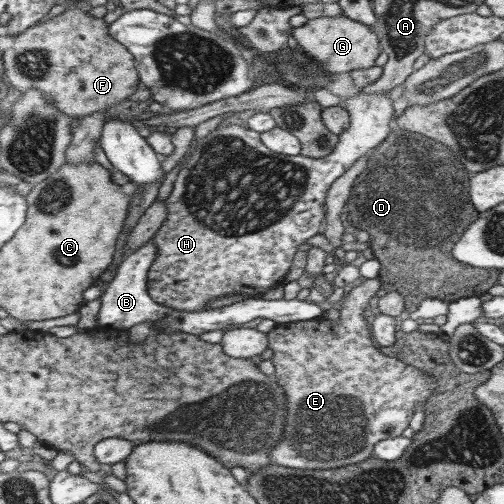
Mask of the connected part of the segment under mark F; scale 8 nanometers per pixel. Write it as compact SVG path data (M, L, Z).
M78 8L29 26L12 40L4 56L4 79L9 86L21 93L40 90L52 107L72 119L120 106L141 82L134 56L111 38L108 22Z

